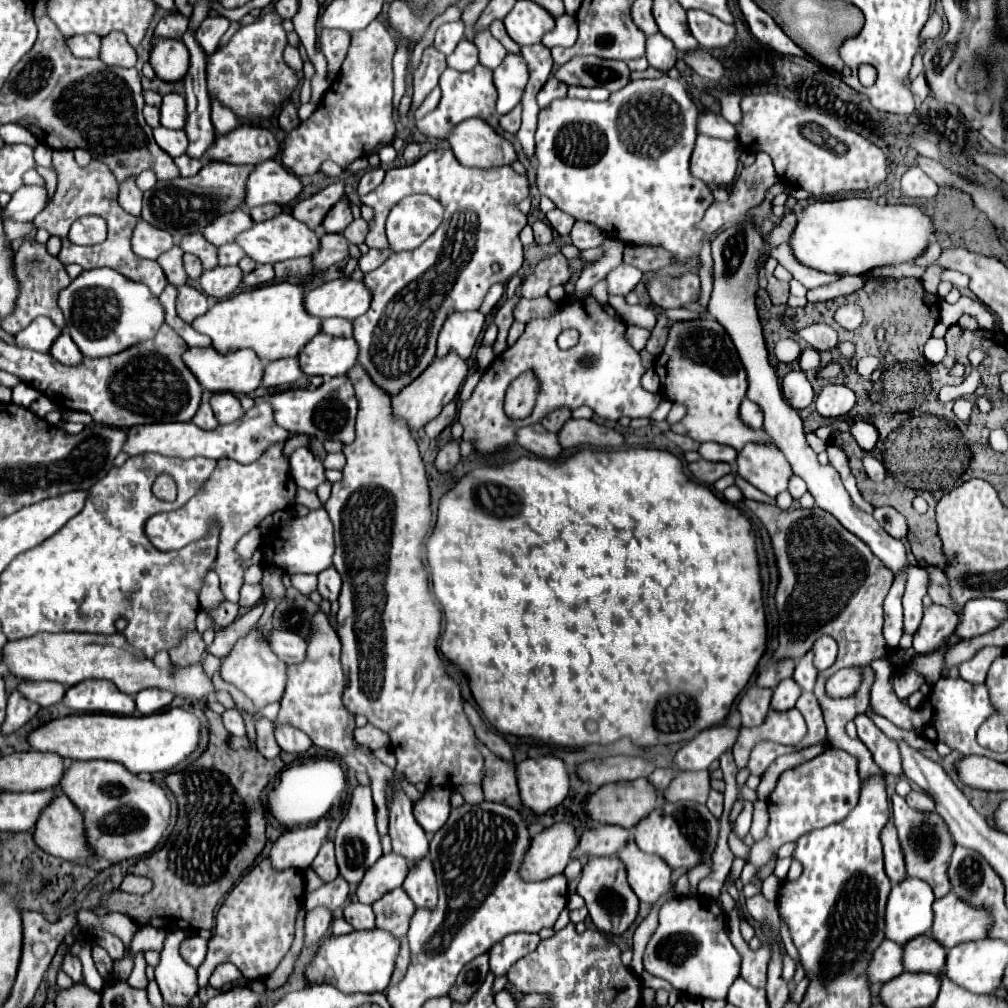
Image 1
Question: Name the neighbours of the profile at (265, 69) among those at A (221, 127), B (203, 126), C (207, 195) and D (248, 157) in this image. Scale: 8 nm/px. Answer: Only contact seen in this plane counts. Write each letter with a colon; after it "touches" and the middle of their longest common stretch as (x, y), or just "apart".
A: touches (228, 108)
B: touches (206, 79)
C: apart
D: touches (248, 123)

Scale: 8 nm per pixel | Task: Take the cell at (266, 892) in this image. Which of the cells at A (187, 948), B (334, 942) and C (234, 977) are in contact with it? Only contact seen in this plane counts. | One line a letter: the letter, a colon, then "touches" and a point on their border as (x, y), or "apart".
A: touches (205, 955)
B: apart
C: touches (222, 963)

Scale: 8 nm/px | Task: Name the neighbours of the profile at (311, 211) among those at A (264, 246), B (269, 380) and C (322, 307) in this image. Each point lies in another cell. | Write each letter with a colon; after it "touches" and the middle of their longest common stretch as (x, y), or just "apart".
A: touches (303, 223)
B: apart
C: apart

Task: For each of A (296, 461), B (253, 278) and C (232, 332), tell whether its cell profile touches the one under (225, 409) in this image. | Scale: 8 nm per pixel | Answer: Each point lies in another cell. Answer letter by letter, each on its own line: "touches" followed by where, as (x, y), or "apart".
A: apart
B: apart
C: apart

